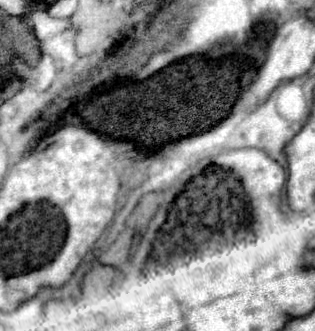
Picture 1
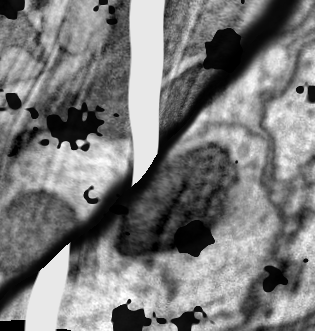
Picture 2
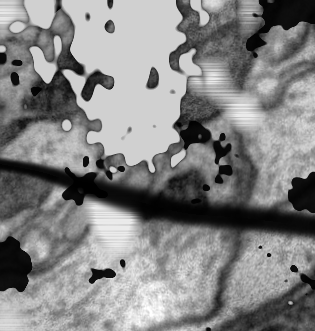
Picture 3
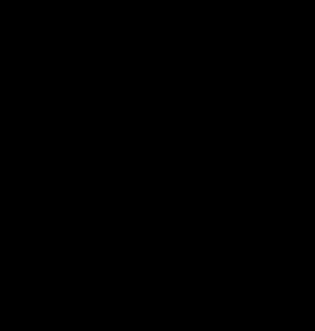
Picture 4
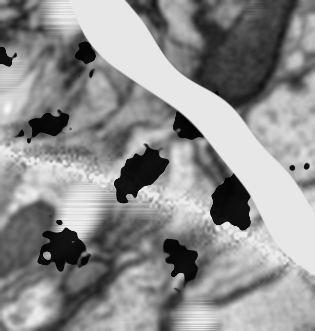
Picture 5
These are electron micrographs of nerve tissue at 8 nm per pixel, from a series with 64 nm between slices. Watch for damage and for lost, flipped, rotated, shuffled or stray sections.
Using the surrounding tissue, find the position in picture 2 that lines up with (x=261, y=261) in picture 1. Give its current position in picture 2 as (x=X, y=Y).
(x=251, y=244)

